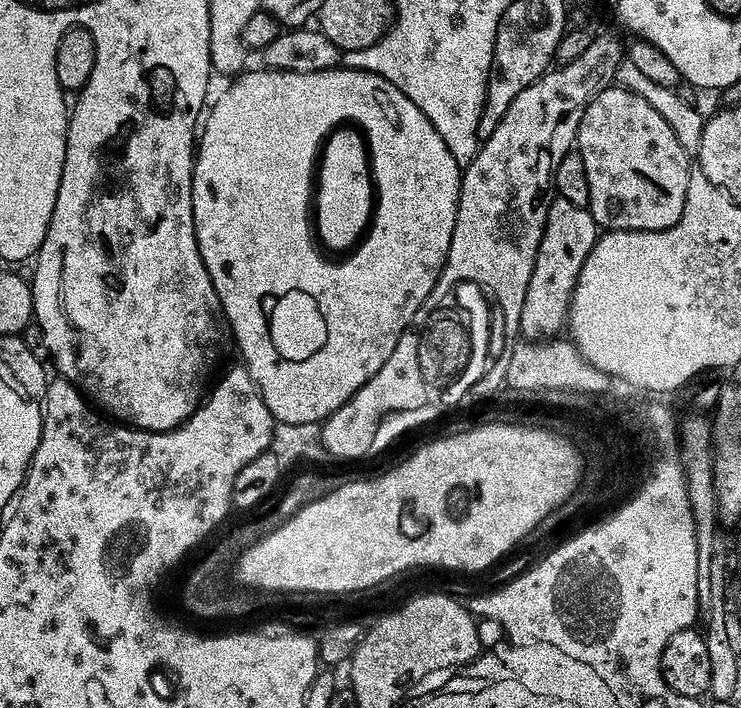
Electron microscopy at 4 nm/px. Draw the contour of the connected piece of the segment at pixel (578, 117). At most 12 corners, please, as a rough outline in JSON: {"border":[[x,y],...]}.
{"border":[[601,35],[522,90],[474,162],[440,278],[530,290],[558,166],[617,83]]}

